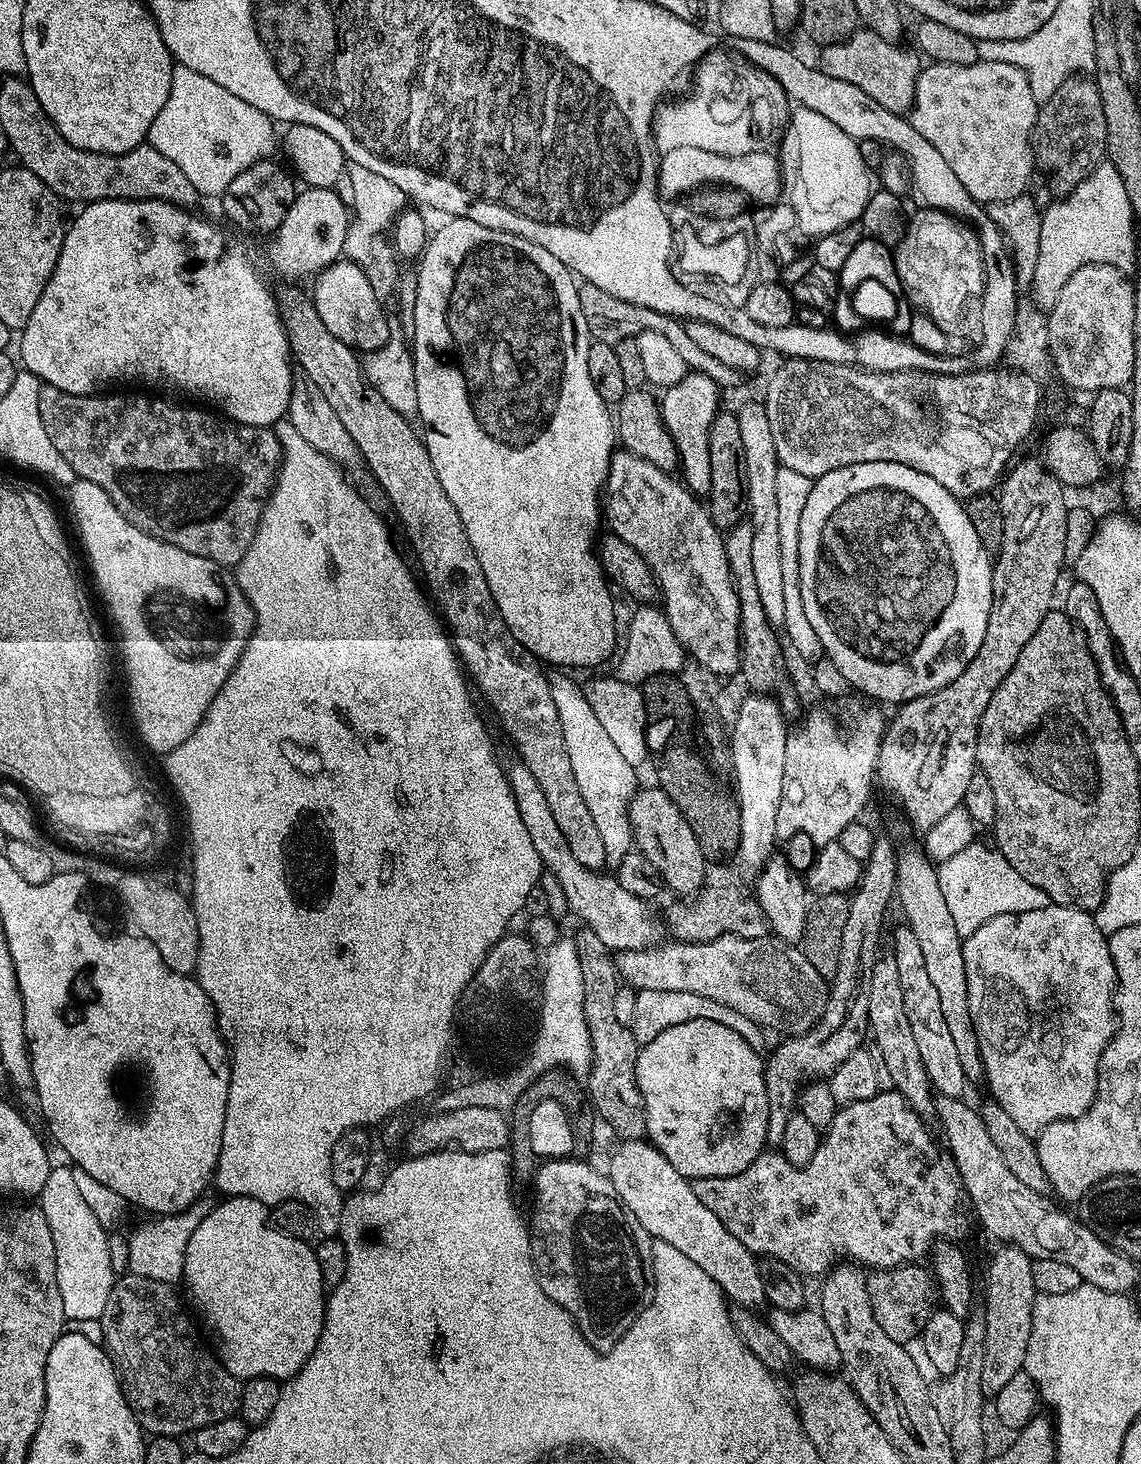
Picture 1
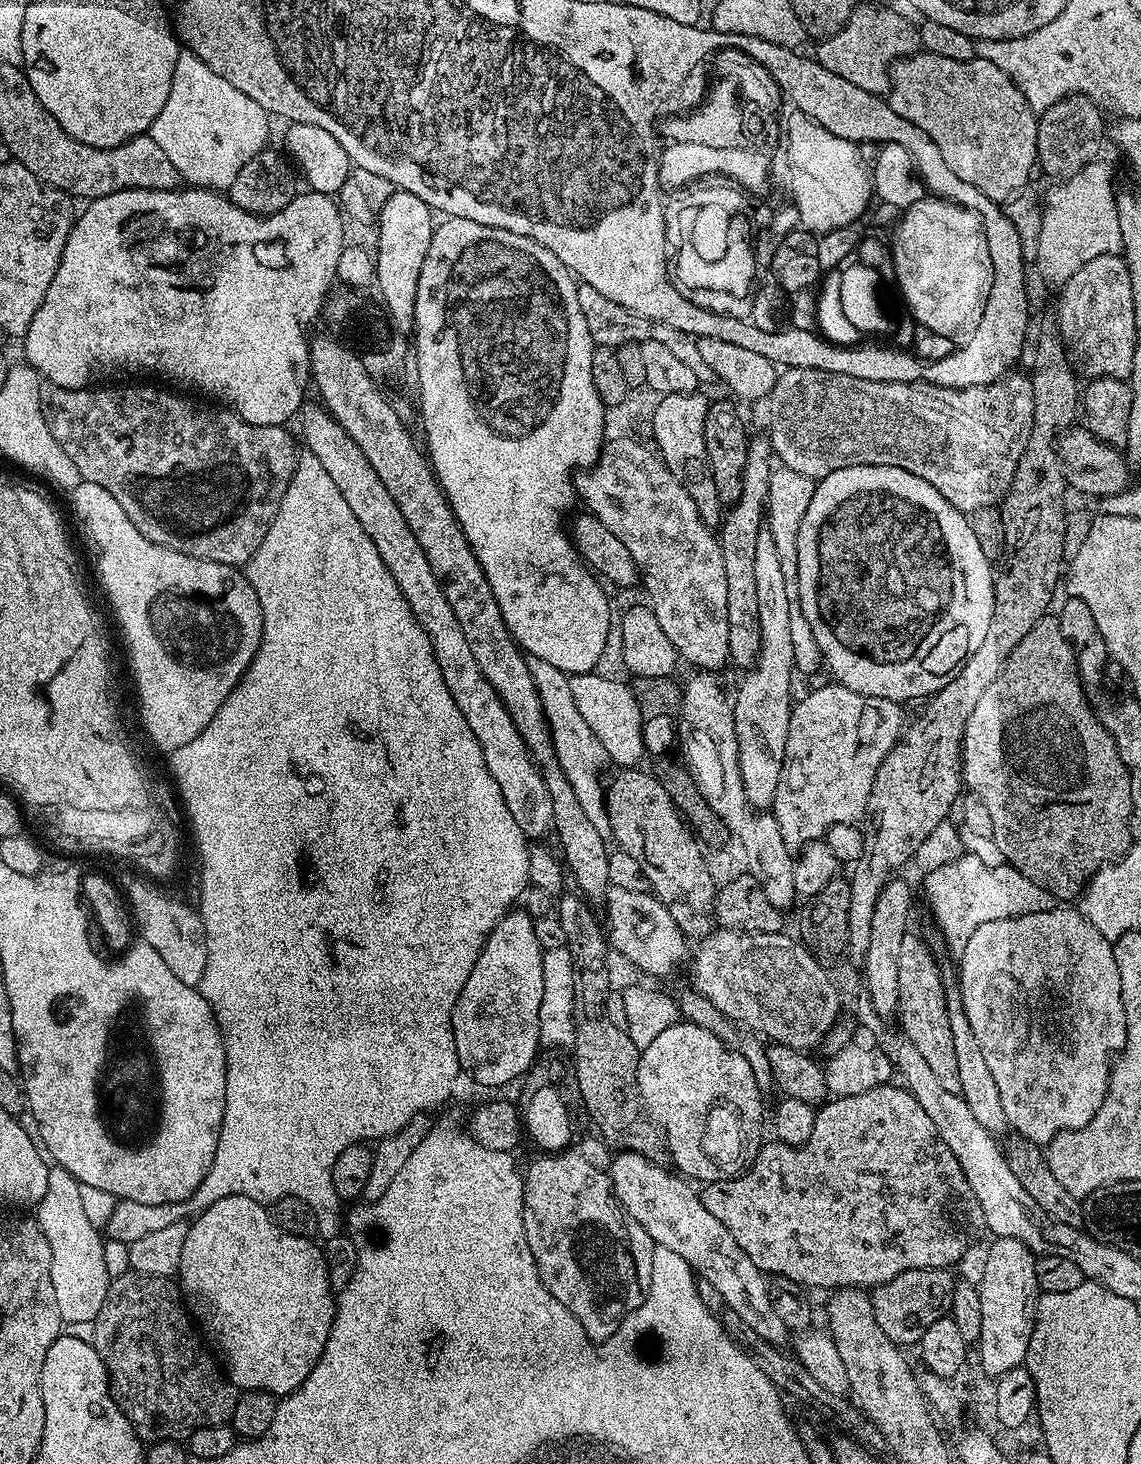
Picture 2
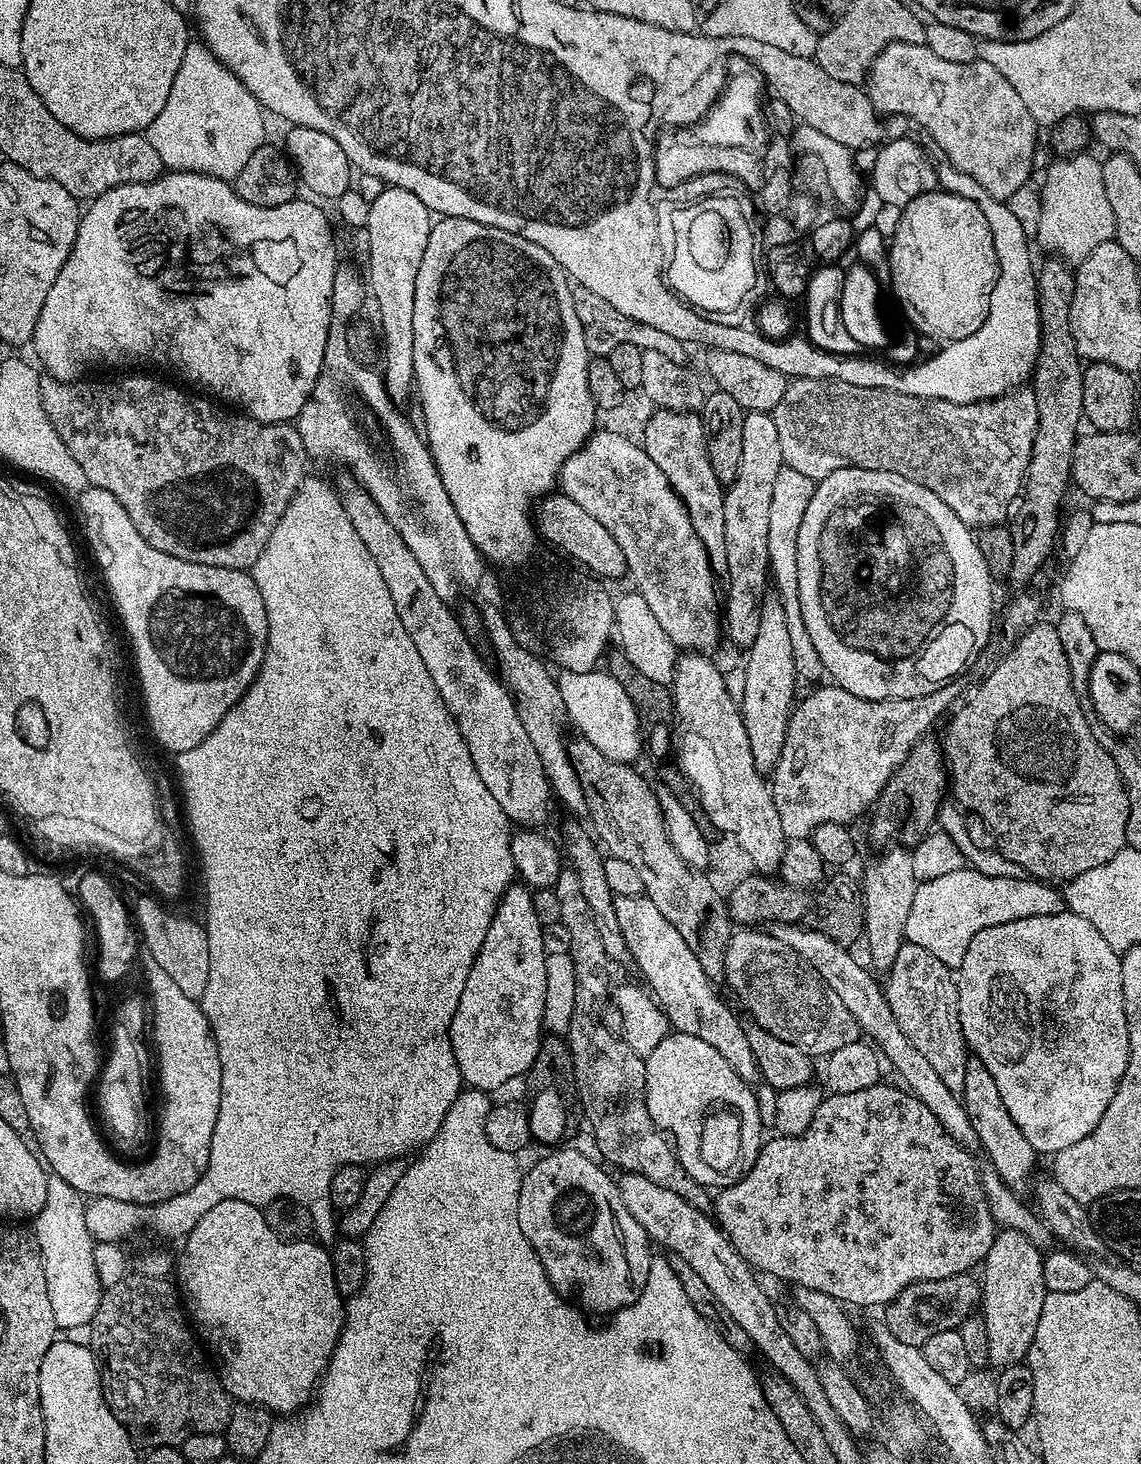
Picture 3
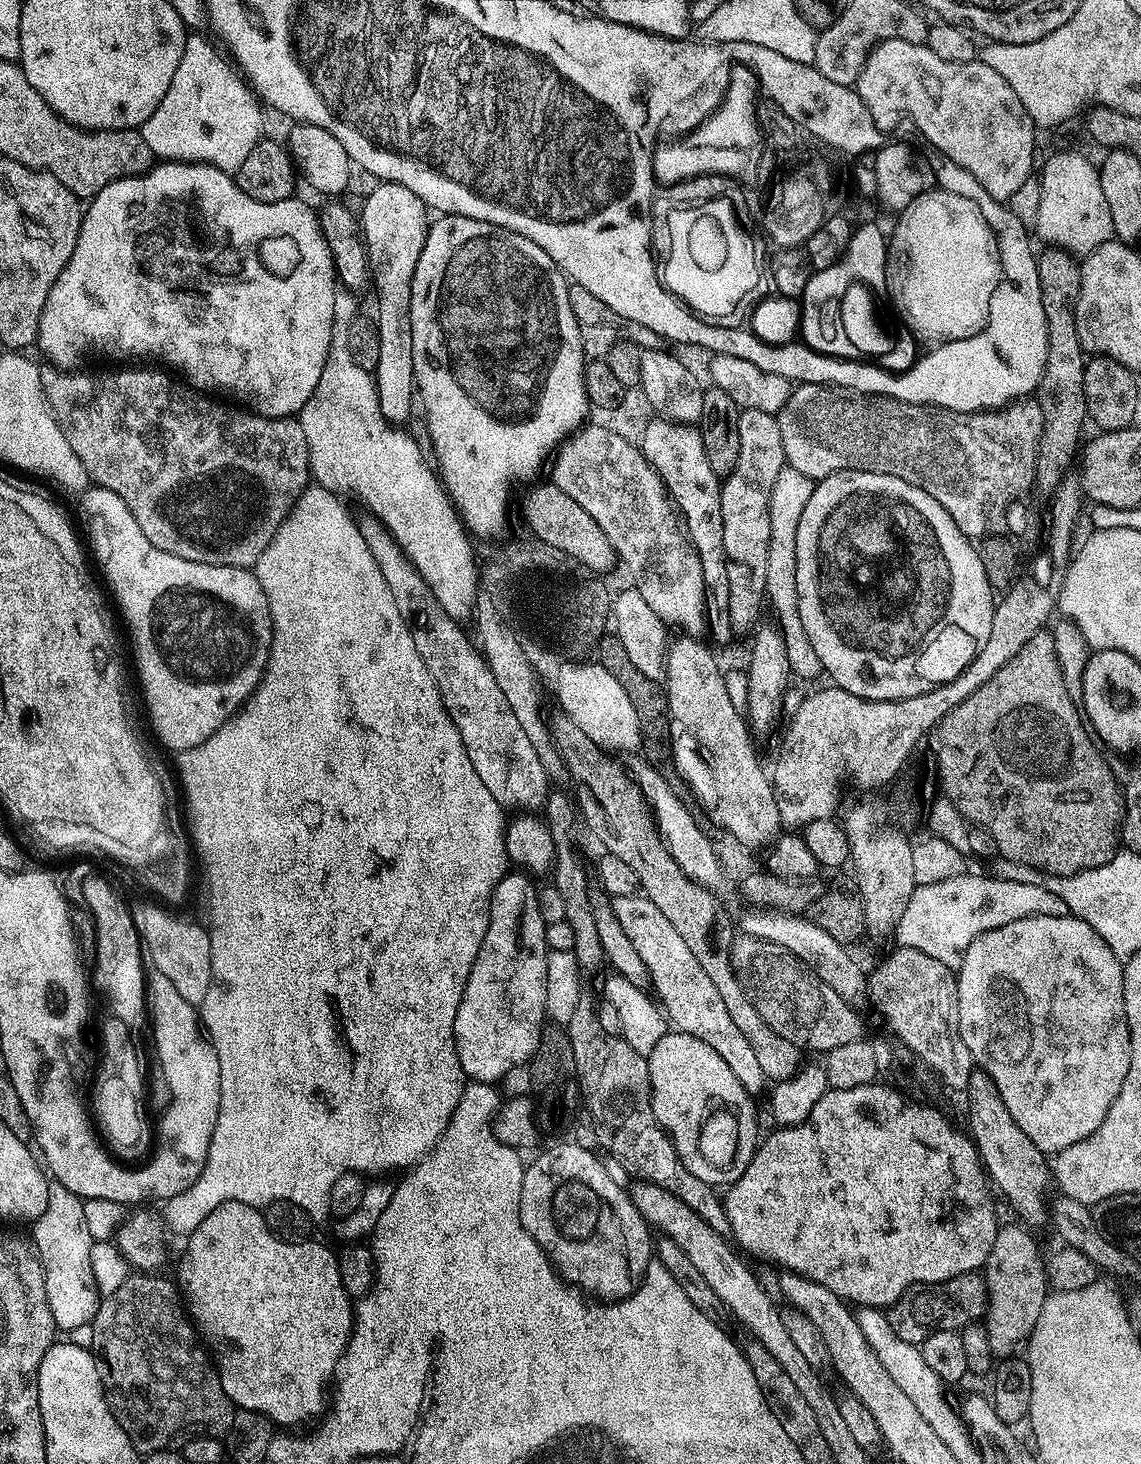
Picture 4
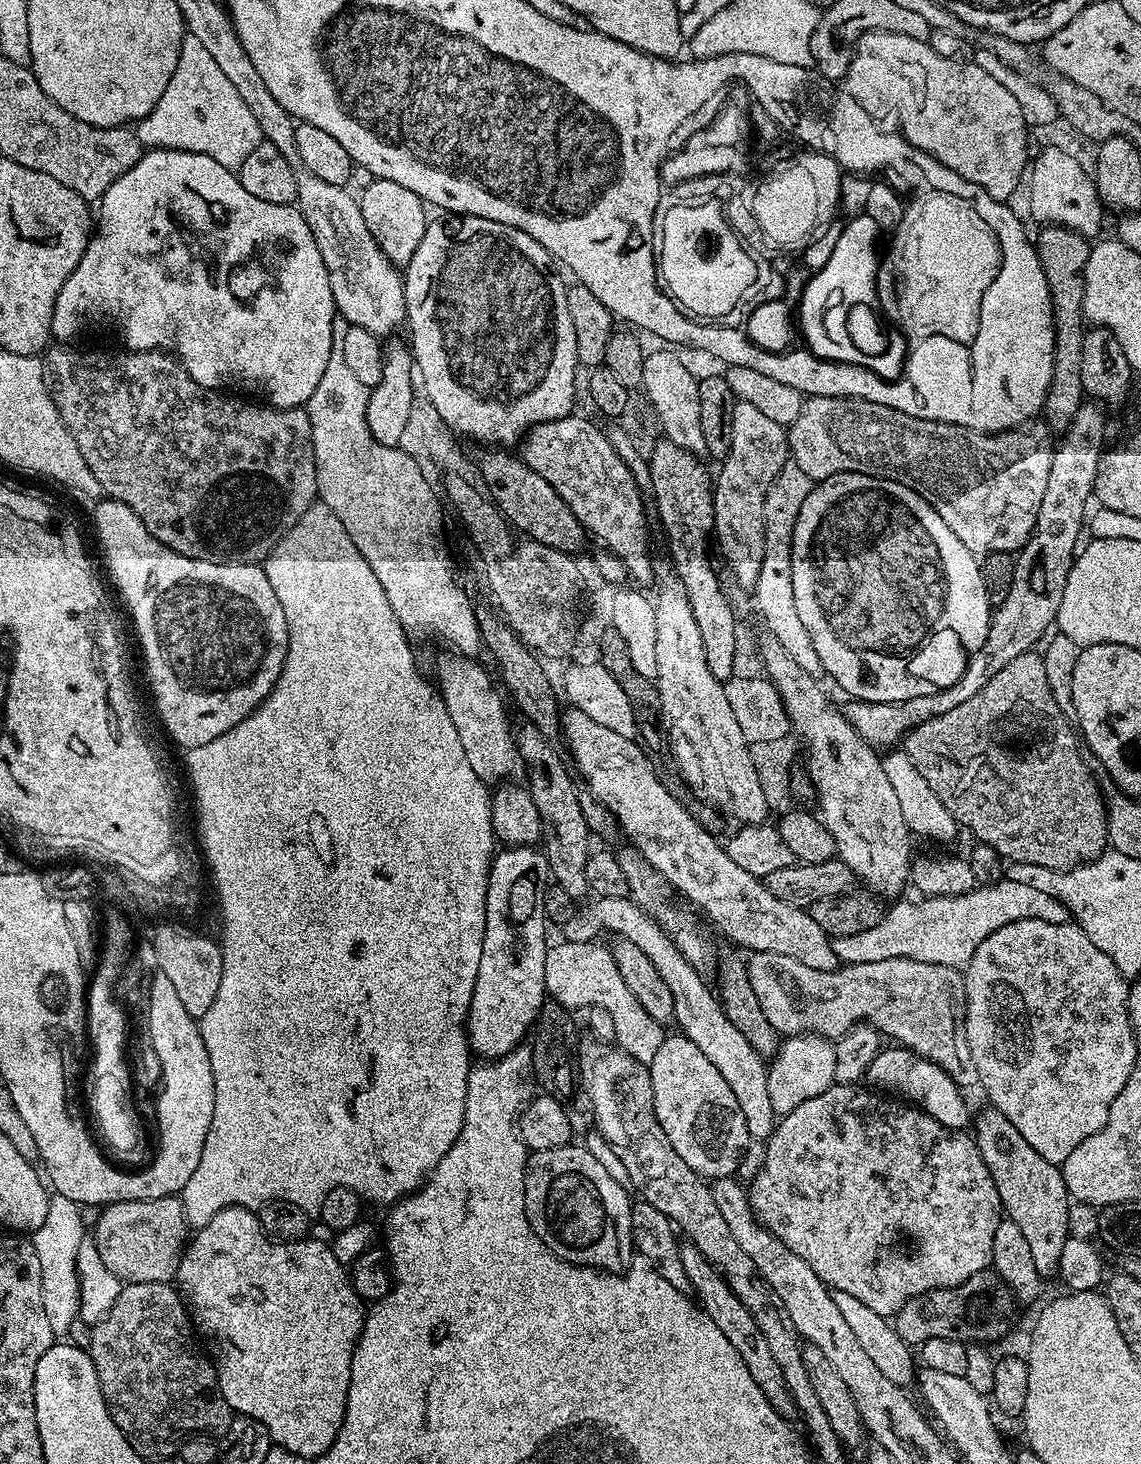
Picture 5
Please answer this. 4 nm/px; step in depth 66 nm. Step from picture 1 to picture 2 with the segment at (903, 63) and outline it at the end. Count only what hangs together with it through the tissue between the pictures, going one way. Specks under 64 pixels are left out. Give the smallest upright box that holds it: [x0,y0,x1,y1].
[814,3,921,94]

